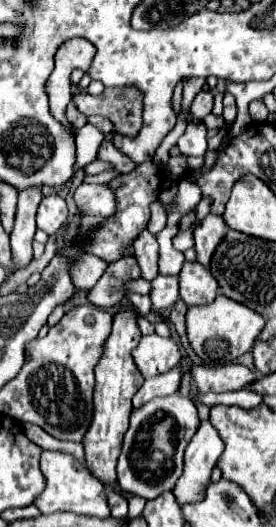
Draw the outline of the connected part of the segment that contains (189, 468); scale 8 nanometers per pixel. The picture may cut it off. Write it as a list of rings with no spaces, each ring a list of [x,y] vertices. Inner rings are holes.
[[[202,421],[196,435],[186,447],[184,455],[184,473],[174,487],[174,497],[178,505],[198,503],[204,499],[204,491],[210,483],[212,469],[224,449],[224,443],[218,431],[210,421]]]

